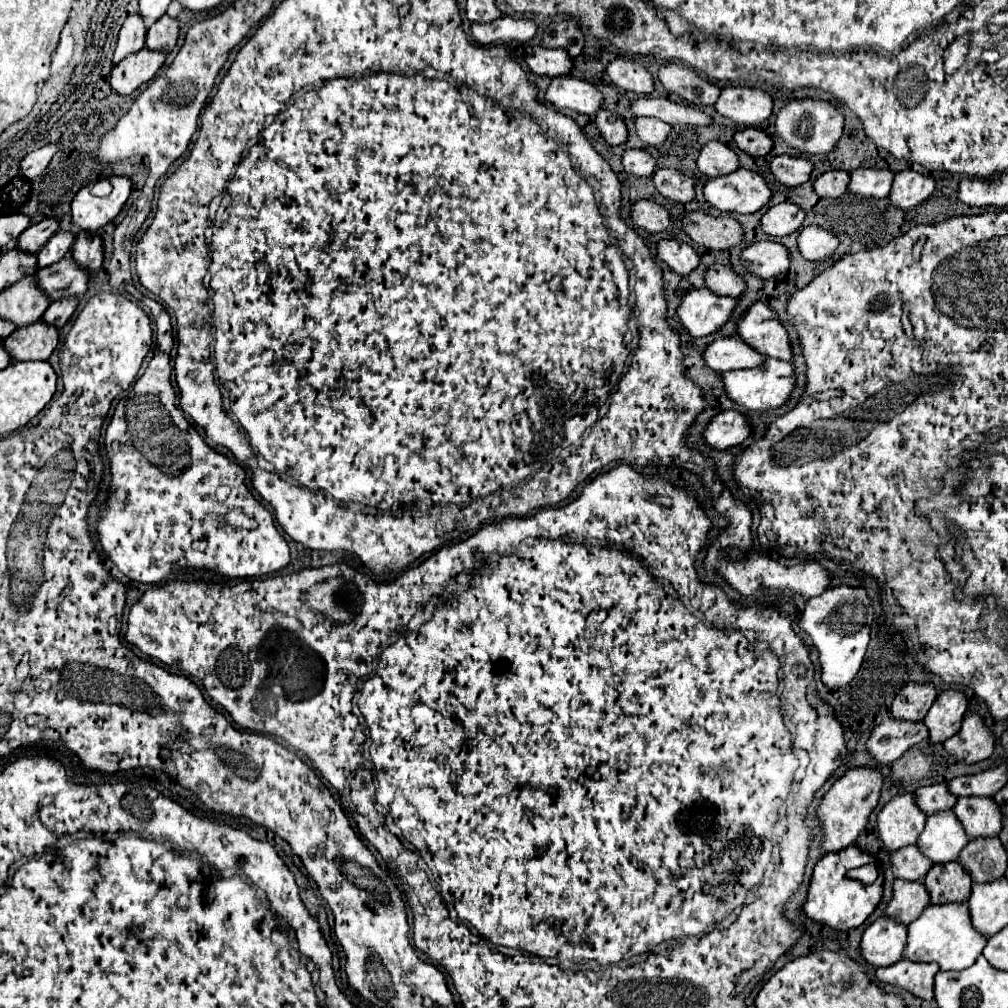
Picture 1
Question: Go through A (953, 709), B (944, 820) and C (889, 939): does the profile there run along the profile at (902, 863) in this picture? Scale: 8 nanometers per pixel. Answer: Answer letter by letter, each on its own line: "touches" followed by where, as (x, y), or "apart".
A: apart
B: touches (923, 854)
C: apart

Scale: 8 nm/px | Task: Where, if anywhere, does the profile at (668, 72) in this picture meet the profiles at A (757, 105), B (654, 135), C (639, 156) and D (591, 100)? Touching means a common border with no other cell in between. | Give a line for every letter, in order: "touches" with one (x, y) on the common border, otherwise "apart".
A: touches (717, 98)
B: apart
C: apart
D: apart

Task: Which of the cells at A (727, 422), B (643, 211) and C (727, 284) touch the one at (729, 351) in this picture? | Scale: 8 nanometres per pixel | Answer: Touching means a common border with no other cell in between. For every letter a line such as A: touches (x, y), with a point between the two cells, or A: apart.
A: apart
B: apart
C: apart

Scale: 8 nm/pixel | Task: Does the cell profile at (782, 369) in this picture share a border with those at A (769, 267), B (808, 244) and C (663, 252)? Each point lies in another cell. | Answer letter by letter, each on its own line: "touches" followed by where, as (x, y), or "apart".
A: apart
B: apart
C: apart

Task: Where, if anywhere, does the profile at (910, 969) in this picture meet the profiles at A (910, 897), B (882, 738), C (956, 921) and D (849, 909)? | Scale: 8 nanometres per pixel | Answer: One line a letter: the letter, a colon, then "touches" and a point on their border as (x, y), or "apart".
A: apart
B: apart
C: touches (922, 962)
D: apart

